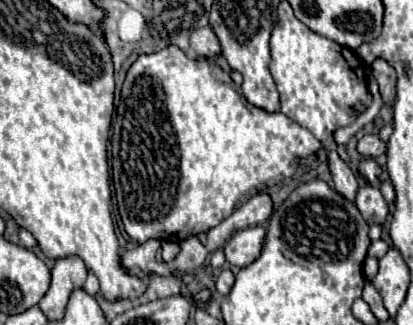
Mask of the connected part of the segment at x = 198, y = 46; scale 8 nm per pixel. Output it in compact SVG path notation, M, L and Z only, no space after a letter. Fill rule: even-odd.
M209 26L207 28L199 28L199 30L195 30L191 34L191 48L201 58L215 58L215 56L221 54L219 40L217 40L215 32Z

